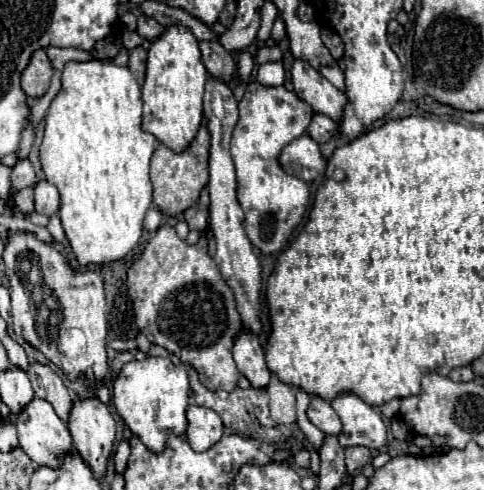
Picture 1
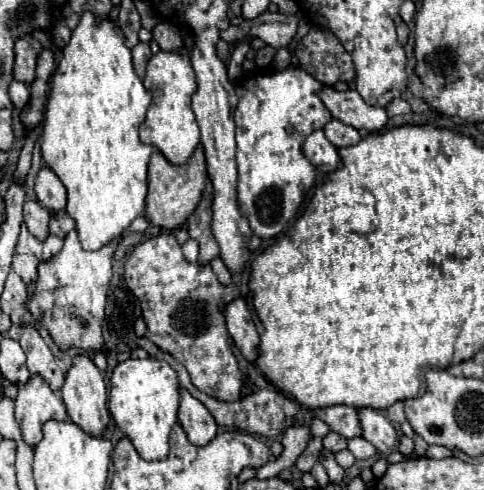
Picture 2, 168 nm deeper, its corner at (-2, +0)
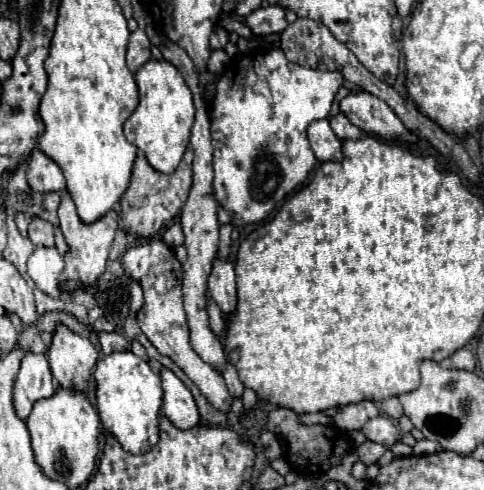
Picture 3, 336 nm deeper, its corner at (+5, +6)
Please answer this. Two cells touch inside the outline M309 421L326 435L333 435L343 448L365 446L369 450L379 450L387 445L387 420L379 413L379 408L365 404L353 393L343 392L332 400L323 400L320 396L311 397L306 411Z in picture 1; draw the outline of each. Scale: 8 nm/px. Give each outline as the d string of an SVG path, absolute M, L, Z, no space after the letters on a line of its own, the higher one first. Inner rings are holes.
M349 392L339 394L335 400L332 400L331 404L342 423L342 430L336 438L343 448L365 446L369 450L379 450L387 445L387 420L379 413L379 408L365 404L361 398Z
M320 396L311 397L306 411L309 421L326 435L338 436L342 430L342 423L337 412L333 410L331 402Z

